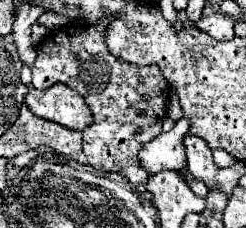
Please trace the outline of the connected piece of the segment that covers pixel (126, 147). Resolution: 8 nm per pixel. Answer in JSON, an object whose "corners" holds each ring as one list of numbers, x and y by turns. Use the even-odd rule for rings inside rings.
{"corners":[[101,18,101,22,89,24,87,28,83,28,83,26,71,26,71,24,69,24,69,26,61,26,61,28,49,30,47,36,45,36,45,38,39,42,39,46,37,46,37,60,35,60,33,68,31,68,31,72,33,72,33,86,35,86,37,90,47,90,49,86,61,82,61,84,67,84,69,88,73,88,75,92,79,92,79,94,83,96,83,100,87,102,87,106,91,108,91,114,93,114,93,118,95,118,93,124,87,126,87,128,83,130,83,154,87,156,87,164,93,166,95,170,101,170,101,172,117,172,117,174,123,174,133,186,137,186,137,184,145,184,147,178,149,178,149,174,139,166,139,158,137,158,137,154,139,154,139,150,143,148,143,144,151,142,153,138,157,138,157,136,161,134,161,124,163,124,163,120,165,120,165,112,167,112,169,86,167,86,167,82,165,82,165,78,163,78,163,74,161,74,159,68,155,68,155,66,135,66,135,64,123,62,121,58,115,58,113,54,109,54,109,48,107,48,107,44,105,44,105,32,107,32,109,24,111,24,111,18]]}

